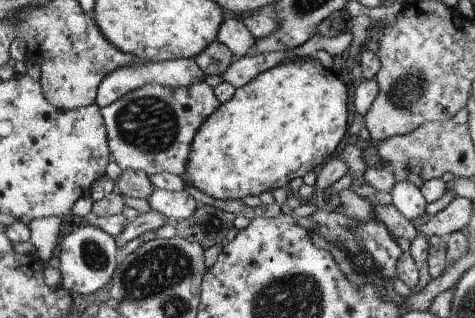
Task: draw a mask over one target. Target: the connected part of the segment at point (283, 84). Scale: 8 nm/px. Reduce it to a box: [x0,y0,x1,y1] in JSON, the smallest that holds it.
[185,57,348,200]

